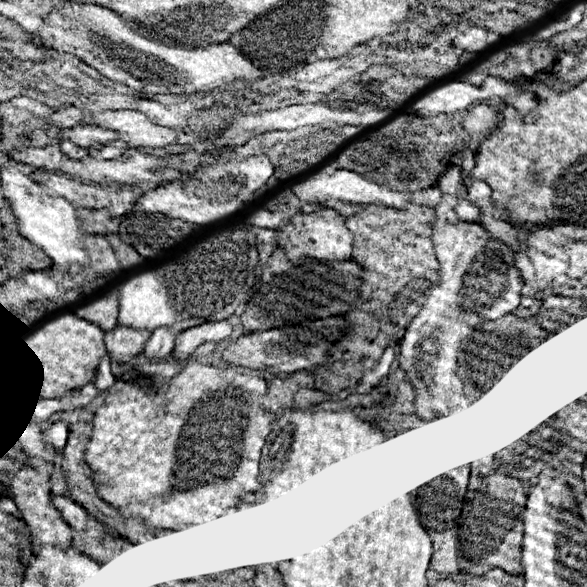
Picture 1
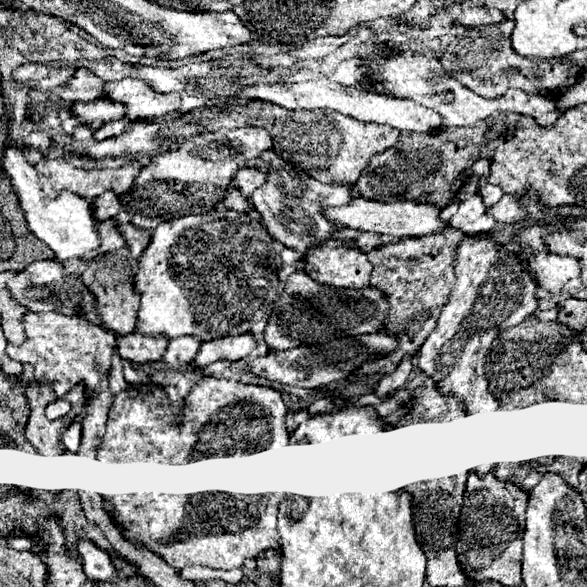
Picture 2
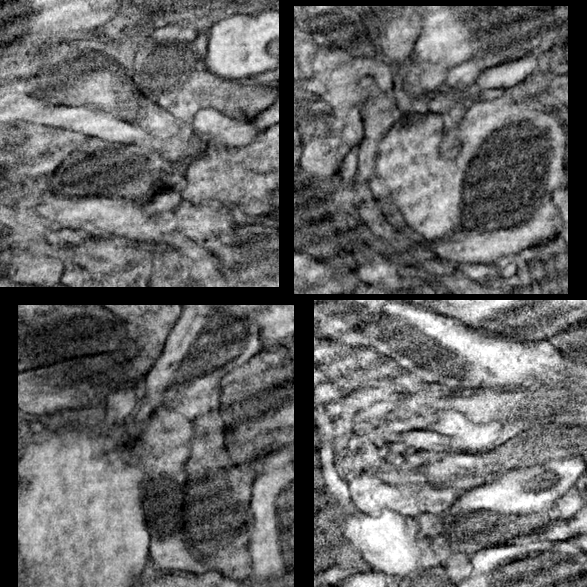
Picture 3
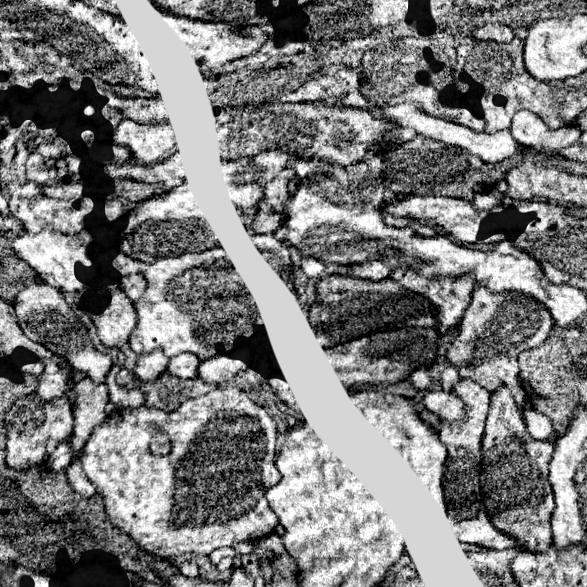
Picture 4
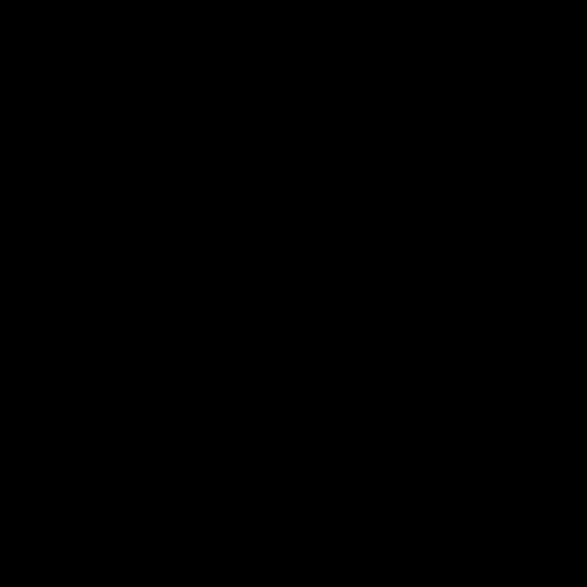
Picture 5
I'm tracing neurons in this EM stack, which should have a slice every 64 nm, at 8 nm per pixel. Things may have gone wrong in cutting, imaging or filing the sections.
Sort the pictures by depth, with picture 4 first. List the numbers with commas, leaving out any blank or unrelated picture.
4, 3, 2, 1

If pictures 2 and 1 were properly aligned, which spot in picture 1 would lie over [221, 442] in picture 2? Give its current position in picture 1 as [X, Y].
[205, 426]

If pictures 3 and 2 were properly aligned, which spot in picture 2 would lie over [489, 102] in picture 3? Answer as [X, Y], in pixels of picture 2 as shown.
[215, 377]

